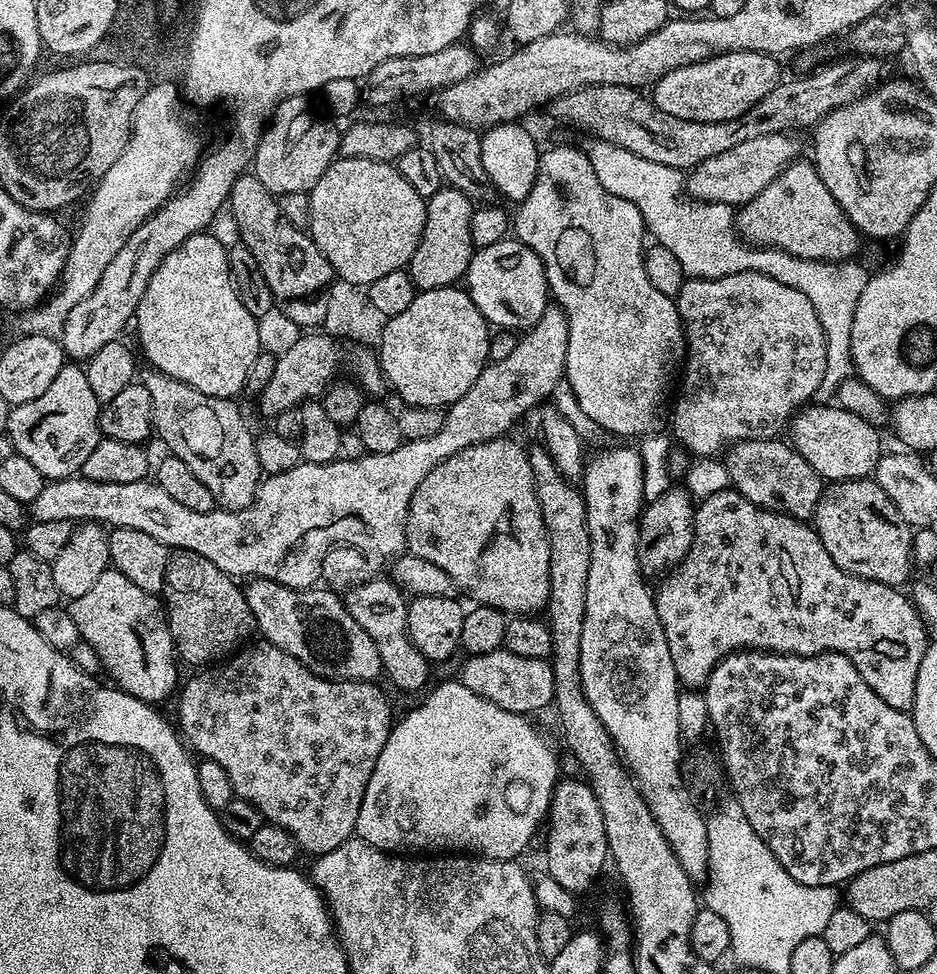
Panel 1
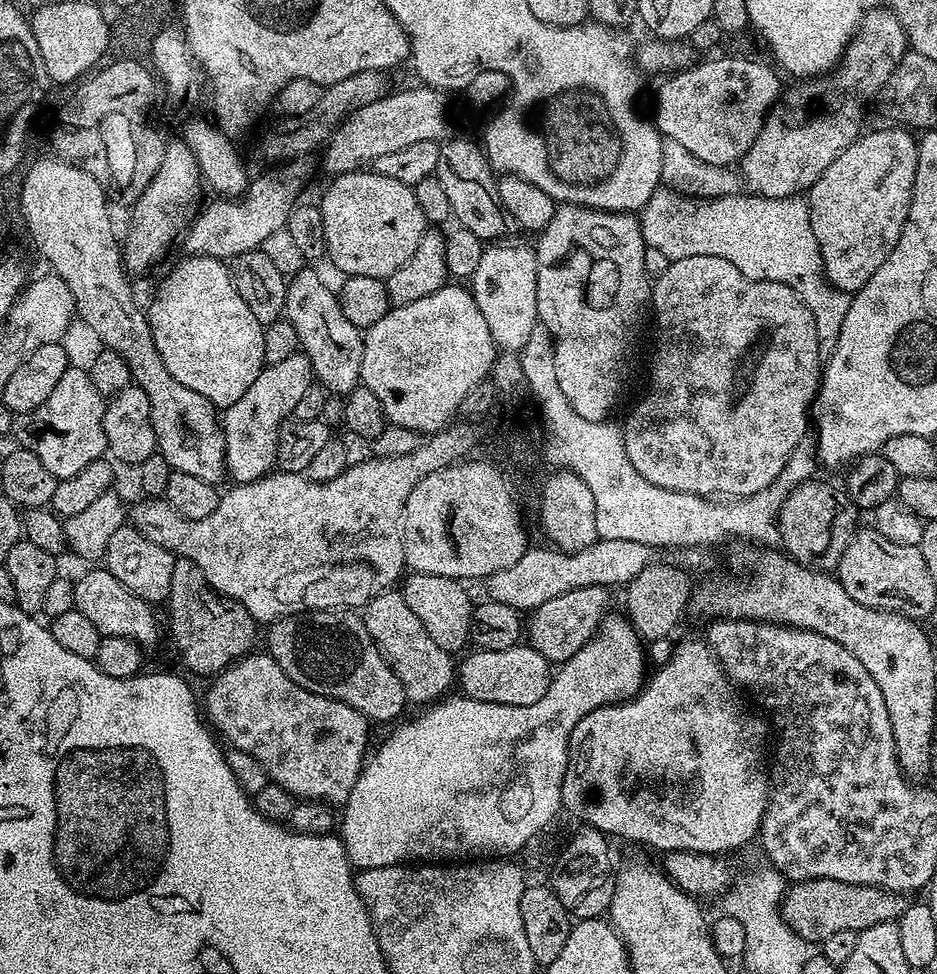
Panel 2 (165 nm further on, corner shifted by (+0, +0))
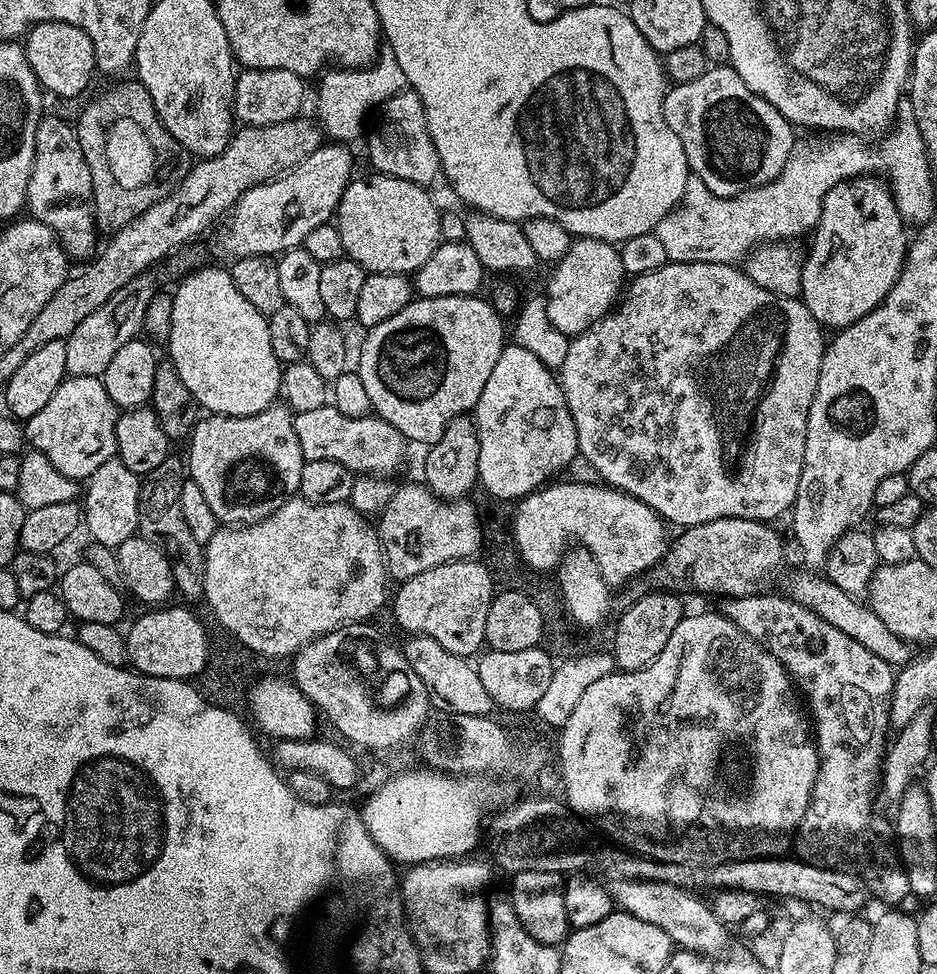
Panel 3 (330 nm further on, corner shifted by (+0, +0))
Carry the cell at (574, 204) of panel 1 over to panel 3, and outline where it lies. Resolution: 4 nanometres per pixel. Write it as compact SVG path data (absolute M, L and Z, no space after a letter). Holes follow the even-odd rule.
M585 236L573 239L570 250L556 261L551 272L546 292L550 322L569 338L586 331L589 324L611 311L626 284L619 247Z

